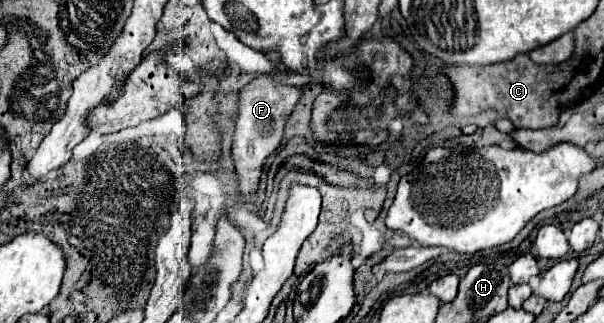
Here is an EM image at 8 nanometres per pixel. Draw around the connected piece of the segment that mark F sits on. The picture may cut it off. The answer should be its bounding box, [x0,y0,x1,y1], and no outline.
[233,74,301,200]

